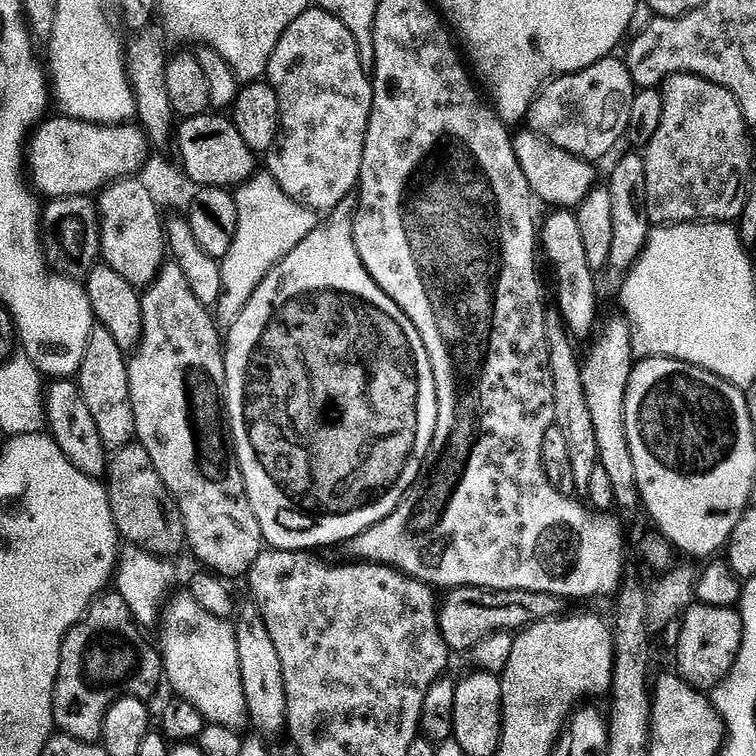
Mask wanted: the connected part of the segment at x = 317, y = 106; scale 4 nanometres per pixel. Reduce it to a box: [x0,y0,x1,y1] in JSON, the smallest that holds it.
[267,6,373,210]

